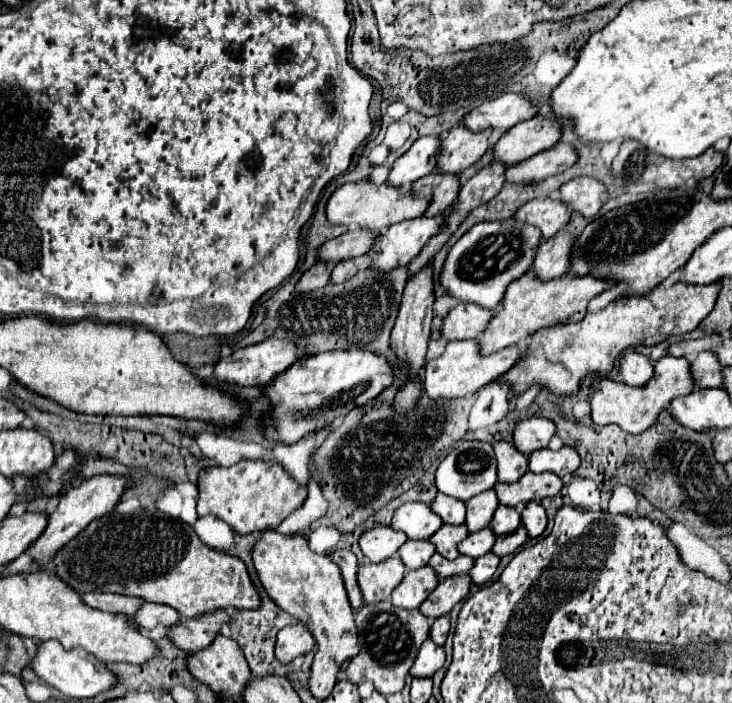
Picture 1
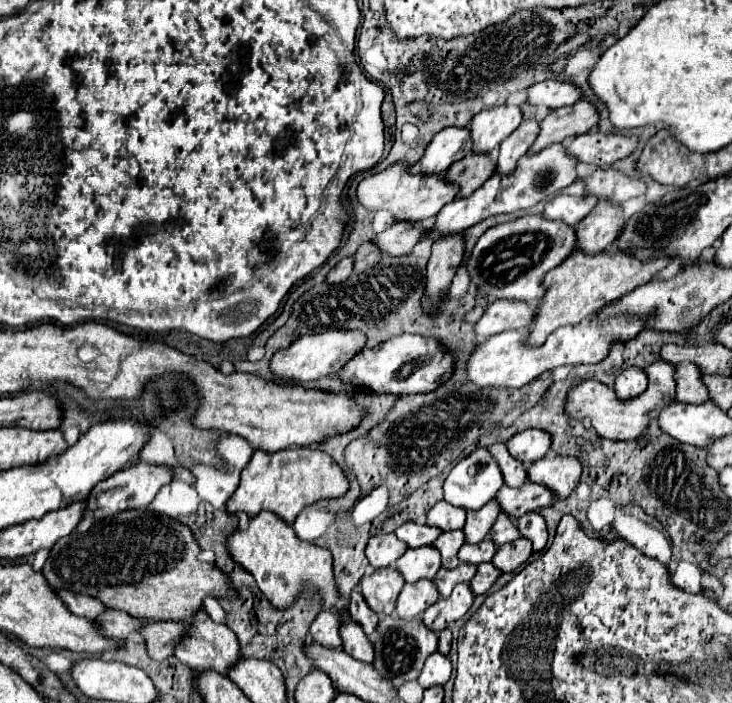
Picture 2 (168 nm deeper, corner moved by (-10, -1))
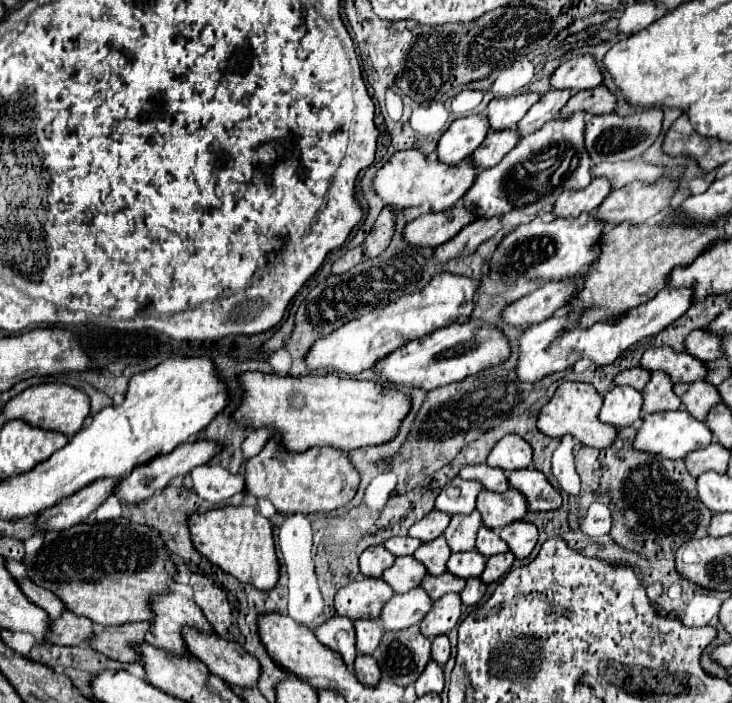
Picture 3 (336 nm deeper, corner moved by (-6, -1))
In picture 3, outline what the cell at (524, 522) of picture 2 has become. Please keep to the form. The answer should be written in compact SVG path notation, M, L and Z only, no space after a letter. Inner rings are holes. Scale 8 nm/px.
M520 519L520 521L506 525L500 531L500 537L508 543L508 547L516 555L516 559L526 559L538 541L538 529L534 523Z

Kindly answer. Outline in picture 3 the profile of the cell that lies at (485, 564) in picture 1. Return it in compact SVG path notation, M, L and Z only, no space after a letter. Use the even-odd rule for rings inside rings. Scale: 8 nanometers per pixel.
M470 577L460 597L464 605L476 605L484 597L484 593L486 593L486 583L480 577Z

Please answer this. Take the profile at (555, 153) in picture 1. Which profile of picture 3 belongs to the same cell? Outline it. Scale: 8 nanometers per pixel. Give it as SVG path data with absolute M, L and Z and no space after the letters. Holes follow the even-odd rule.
M650 109L636 113L632 117L618 117L614 113L600 115L600 117L588 117L586 119L586 131L584 131L584 145L592 159L592 163L602 161L628 161L634 157L640 157L658 137L662 129L662 111Z

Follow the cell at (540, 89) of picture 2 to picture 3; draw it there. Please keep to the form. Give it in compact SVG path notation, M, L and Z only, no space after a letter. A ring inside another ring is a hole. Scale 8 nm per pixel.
M578 55L562 63L550 77L552 89L570 89L572 93L594 89L602 83L602 73L590 55Z

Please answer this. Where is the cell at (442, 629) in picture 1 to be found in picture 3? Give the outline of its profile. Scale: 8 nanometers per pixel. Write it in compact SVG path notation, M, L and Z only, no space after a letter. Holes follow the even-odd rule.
M438 635L438 637L432 639L432 657L442 667L448 661L448 657L450 657L450 643L448 643L446 635Z

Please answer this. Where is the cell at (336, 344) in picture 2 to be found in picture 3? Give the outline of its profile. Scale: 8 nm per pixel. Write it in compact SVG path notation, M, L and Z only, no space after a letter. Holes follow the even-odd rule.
M440 273L418 295L406 295L402 299L396 299L390 305L366 313L332 331L330 335L316 339L316 343L308 349L304 361L310 371L332 369L356 375L364 369L370 369L378 359L382 359L382 355L388 355L390 351L394 351L394 347L400 347L410 339L418 339L430 331L448 327L452 323L468 321L474 307L476 287L478 281L474 279L466 279L452 273Z

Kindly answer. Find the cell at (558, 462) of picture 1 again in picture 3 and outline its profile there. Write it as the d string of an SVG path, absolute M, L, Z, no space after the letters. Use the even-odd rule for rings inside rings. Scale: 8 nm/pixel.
M526 467L508 473L510 487L522 491L530 511L554 511L562 505L562 495L536 467Z

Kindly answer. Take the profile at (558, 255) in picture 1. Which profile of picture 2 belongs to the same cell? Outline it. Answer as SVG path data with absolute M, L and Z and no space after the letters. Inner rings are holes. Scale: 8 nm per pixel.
M602 199L598 203L598 211L584 217L582 223L578 225L576 249L584 251L588 255L608 249L614 243L614 239L622 233L624 223L626 223L626 219L624 219L622 209L618 205L606 203L606 199Z

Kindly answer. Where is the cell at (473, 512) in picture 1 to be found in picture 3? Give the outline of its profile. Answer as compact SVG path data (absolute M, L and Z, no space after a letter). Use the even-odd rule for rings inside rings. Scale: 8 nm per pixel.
M472 511L470 515L454 515L444 531L444 537L454 553L472 551L480 527L482 527L482 515L478 515L478 511Z

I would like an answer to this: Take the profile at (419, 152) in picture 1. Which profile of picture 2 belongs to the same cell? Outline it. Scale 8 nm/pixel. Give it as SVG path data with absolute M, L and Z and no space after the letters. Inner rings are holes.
M446 127L434 135L430 145L426 147L424 157L420 159L422 173L442 173L452 163L460 161L472 153L470 129L468 127Z

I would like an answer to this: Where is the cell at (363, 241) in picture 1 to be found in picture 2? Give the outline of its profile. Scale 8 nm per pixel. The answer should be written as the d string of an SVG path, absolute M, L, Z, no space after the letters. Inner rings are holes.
M398 221L384 233L380 233L374 243L388 255L408 255L412 247L426 235L426 227L414 221Z

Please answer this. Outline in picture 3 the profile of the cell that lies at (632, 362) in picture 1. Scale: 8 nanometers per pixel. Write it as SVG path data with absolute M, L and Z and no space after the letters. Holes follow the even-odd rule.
M616 385L604 397L600 419L618 429L632 425L642 409L642 393L630 385Z

